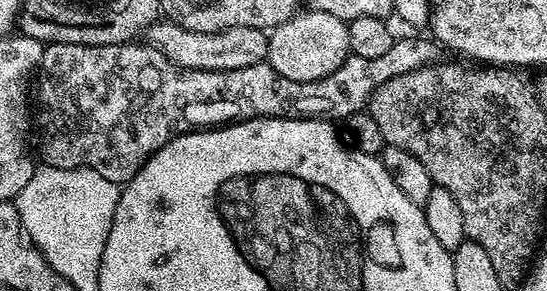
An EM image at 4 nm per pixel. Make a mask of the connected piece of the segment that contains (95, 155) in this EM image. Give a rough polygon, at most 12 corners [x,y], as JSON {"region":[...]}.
{"region":[[394,40],[311,82],[185,70],[149,44],[49,43],[36,154],[131,182],[247,118],[345,120],[440,48]]}

